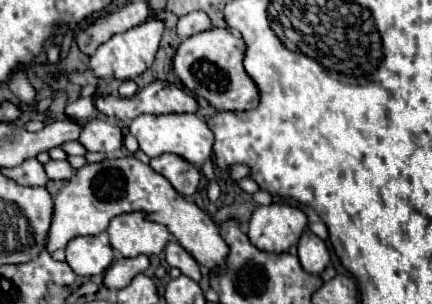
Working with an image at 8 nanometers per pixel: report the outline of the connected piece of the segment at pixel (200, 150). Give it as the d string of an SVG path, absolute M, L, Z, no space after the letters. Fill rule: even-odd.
M177 113L139 115L129 125L129 131L139 141L139 149L149 157L157 157L163 153L175 153L175 155L183 157L185 161L189 161L191 165L201 167L213 155L213 133L199 115L189 115L189 113L183 113L183 115L177 115Z

